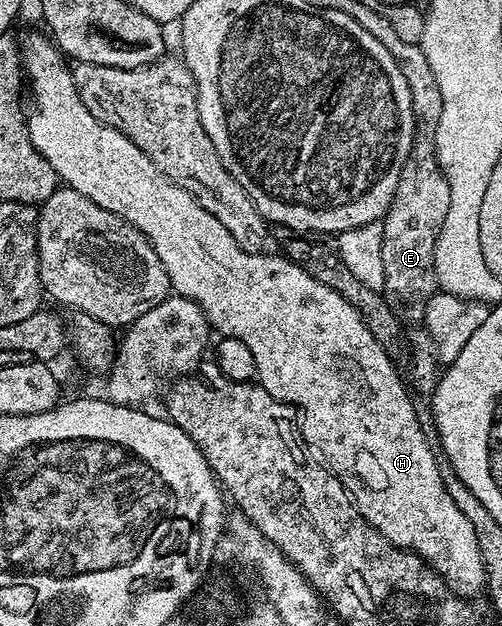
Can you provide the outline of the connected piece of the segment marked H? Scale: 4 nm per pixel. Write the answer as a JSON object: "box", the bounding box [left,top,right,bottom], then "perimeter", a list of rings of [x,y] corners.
{"box":[17,32,486,595],"perimeter":[[[46,32],[25,34],[23,42],[20,40],[17,48],[23,63],[23,71],[26,84],[29,86],[29,93],[31,89],[31,113],[29,109],[25,117],[27,135],[35,150],[47,160],[49,167],[53,167],[56,178],[66,188],[85,195],[85,199],[93,199],[93,203],[97,203],[97,207],[105,207],[117,214],[121,219],[125,219],[133,227],[137,227],[137,231],[141,231],[147,236],[153,251],[157,251],[157,259],[161,259],[161,267],[165,267],[165,271],[169,275],[169,283],[172,290],[178,296],[197,303],[204,315],[207,316],[208,325],[211,326],[216,334],[219,333],[223,337],[236,337],[245,343],[245,347],[249,347],[249,352],[253,355],[255,376],[258,384],[262,385],[265,391],[269,391],[269,395],[273,395],[273,399],[284,401],[297,411],[299,430],[303,433],[303,440],[318,454],[323,464],[338,477],[340,483],[351,494],[351,499],[359,509],[359,514],[381,536],[389,539],[392,545],[396,545],[398,549],[407,549],[410,553],[417,554],[422,561],[426,561],[431,568],[436,569],[443,577],[443,580],[456,593],[460,595],[475,595],[471,593],[477,592],[479,588],[479,591],[482,590],[485,585],[486,573],[482,565],[481,550],[477,545],[477,536],[473,529],[473,524],[469,523],[464,512],[453,503],[453,499],[446,493],[445,483],[443,482],[444,470],[442,468],[439,469],[440,458],[437,456],[432,442],[427,441],[425,435],[421,435],[421,423],[417,423],[417,411],[413,411],[413,403],[411,402],[412,394],[409,392],[404,378],[403,381],[399,378],[399,373],[395,370],[395,367],[397,367],[396,362],[391,360],[383,349],[383,345],[374,338],[374,333],[364,323],[363,317],[358,313],[357,309],[348,300],[343,299],[341,295],[333,291],[332,288],[327,287],[324,283],[319,283],[317,279],[313,279],[313,276],[309,275],[308,271],[296,265],[286,255],[271,257],[272,254],[270,252],[250,253],[242,249],[229,235],[229,231],[225,231],[225,227],[221,227],[221,223],[217,223],[217,219],[213,215],[209,215],[209,211],[205,211],[205,207],[201,207],[197,203],[197,199],[193,199],[193,195],[189,195],[189,191],[174,185],[148,159],[145,151],[141,151],[141,147],[137,147],[137,143],[133,143],[128,137],[121,135],[119,129],[101,124],[91,114],[89,107],[85,107],[85,103],[81,103],[79,86],[75,83],[72,66],[69,64],[68,58],[59,50],[58,45],[49,39]]]}

